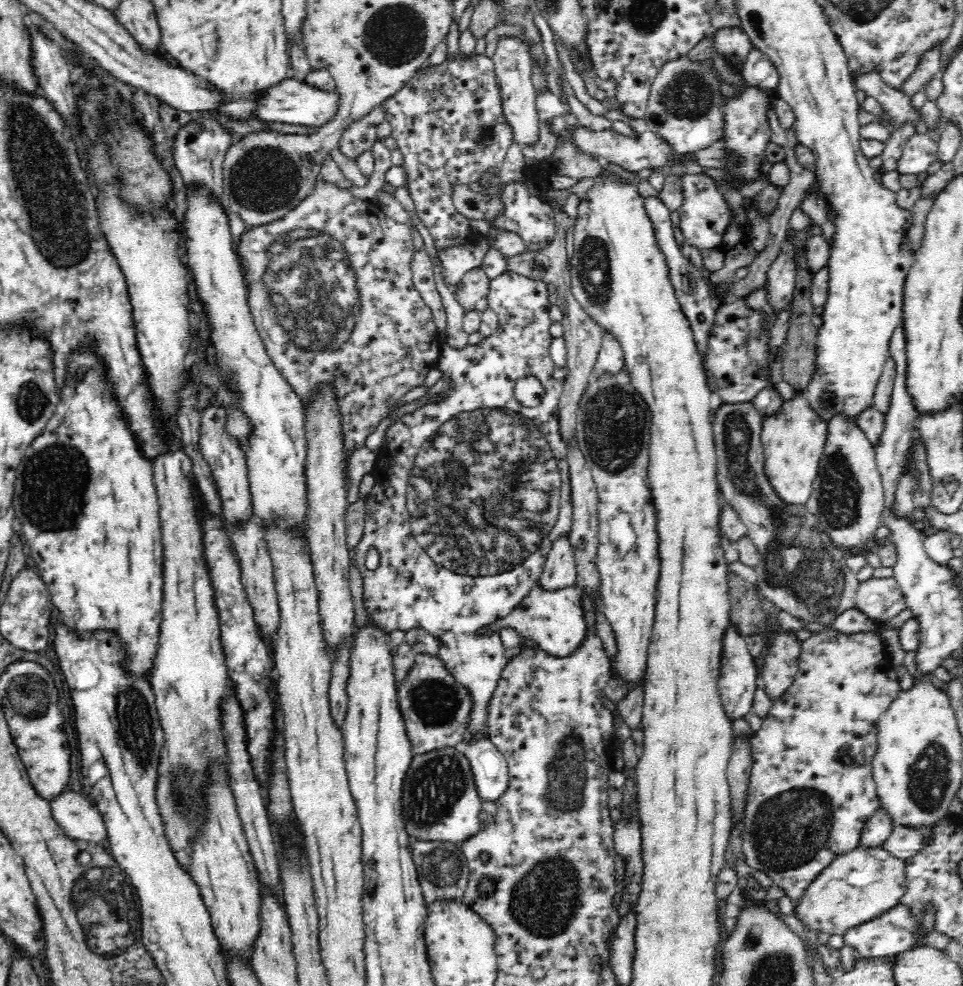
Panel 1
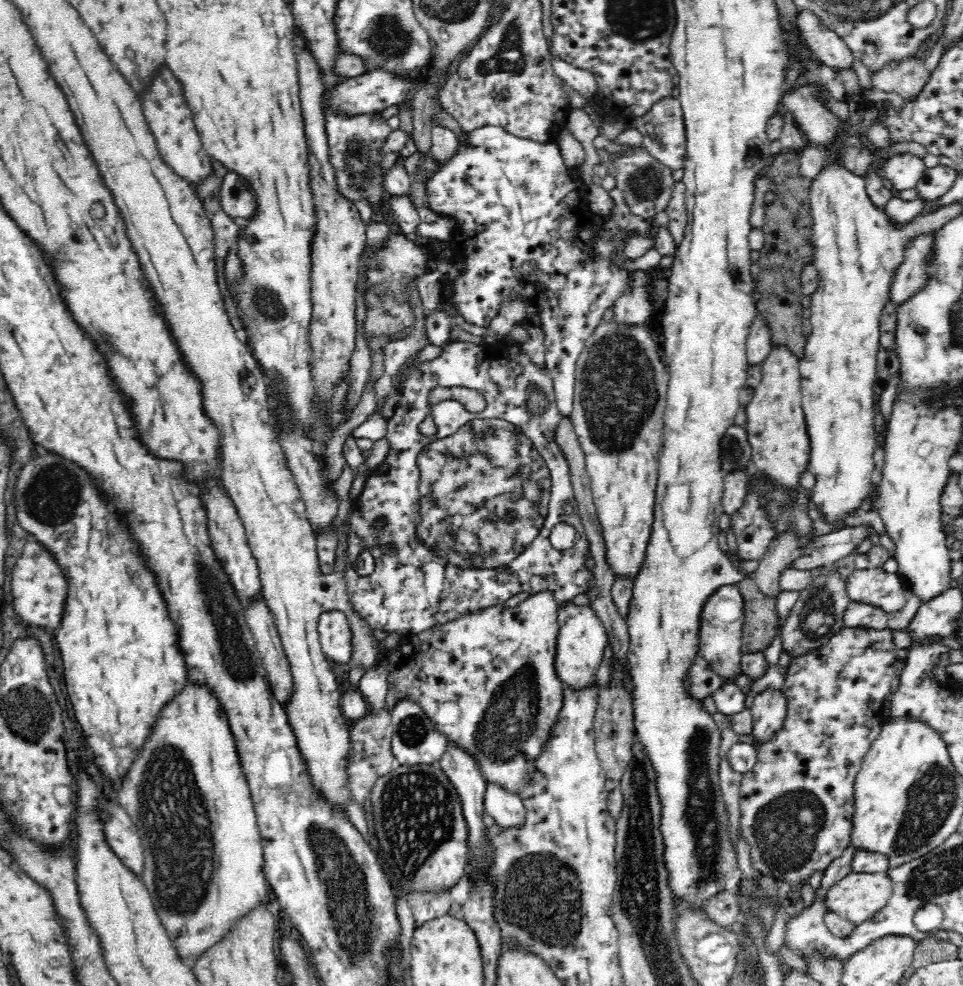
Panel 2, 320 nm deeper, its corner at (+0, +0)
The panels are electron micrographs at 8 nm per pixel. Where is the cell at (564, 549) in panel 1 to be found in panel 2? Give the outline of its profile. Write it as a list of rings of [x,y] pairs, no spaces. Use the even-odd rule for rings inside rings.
[[[552,589],[538,591],[531,594],[526,600],[522,600],[515,607],[492,606],[482,612],[472,612],[464,614],[454,622],[448,622],[446,626],[434,626],[426,632],[420,634],[405,634],[401,638],[400,646],[395,650],[388,651],[390,665],[389,685],[396,687],[398,698],[412,697],[425,708],[429,718],[437,724],[436,729],[442,731],[449,741],[458,741],[462,747],[466,747],[474,757],[478,758],[480,769],[487,780],[498,782],[511,792],[518,794],[518,788],[524,782],[523,774],[525,773],[526,763],[536,758],[541,753],[541,748],[547,742],[552,727],[558,721],[558,712],[562,710],[562,688],[564,684],[558,679],[554,662],[556,650],[556,638],[558,636],[559,626],[557,623],[558,601]]]

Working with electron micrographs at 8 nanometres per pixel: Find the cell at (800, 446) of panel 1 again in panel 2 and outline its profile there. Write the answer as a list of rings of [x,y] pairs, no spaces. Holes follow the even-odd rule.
[[[783,346],[773,347],[757,373],[761,376],[760,389],[746,407],[746,432],[752,447],[753,469],[760,470],[783,488],[800,492],[800,478],[809,467],[811,454],[808,425],[802,408],[799,358]]]

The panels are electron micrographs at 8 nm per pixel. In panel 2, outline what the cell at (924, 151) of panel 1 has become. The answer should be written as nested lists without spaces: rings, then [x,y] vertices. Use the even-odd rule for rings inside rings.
[[[911,153],[891,154],[882,168],[882,176],[898,191],[915,189],[927,170],[924,159]]]

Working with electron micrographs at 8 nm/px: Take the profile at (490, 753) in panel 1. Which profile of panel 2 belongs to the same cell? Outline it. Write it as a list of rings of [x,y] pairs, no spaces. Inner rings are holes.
[[[488,780],[483,796],[484,812],[502,828],[521,825],[525,816],[522,799],[498,782]]]

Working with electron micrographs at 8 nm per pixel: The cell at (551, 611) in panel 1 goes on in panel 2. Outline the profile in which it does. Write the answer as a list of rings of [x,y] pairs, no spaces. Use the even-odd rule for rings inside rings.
[[[566,601],[557,612],[557,623],[559,631],[556,638],[554,667],[558,679],[575,690],[596,684],[596,672],[602,664],[604,650],[609,644],[603,622],[598,618],[591,604],[582,606]]]

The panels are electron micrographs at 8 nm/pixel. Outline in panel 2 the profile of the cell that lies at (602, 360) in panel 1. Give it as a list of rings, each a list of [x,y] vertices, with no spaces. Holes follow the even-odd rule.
[[[634,271],[632,292],[618,298],[612,308],[612,318],[617,324],[624,326],[640,326],[649,324],[657,318],[658,311],[652,306],[647,291],[650,275],[644,271]]]

